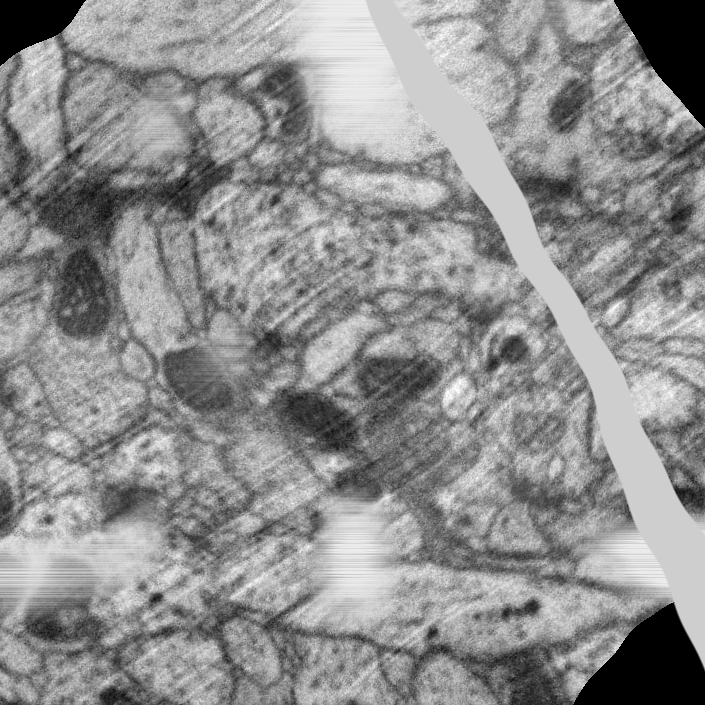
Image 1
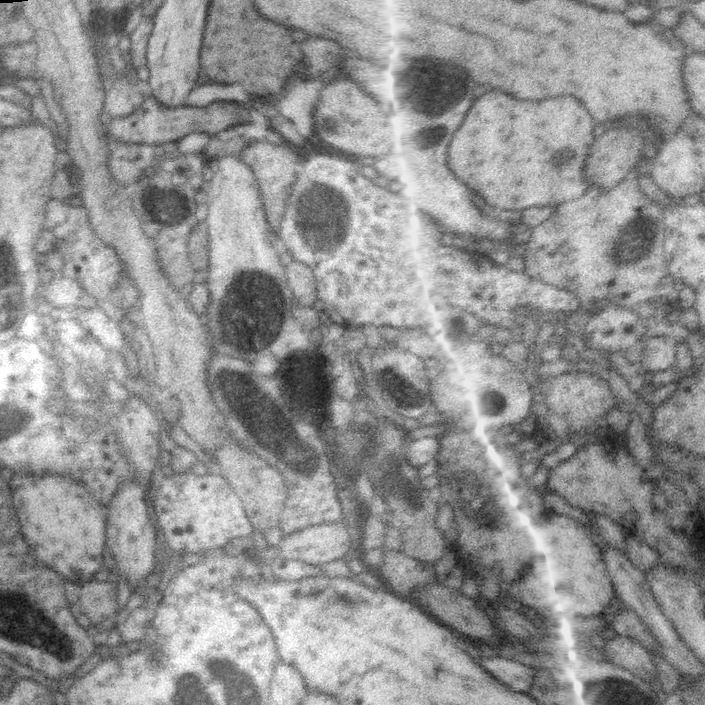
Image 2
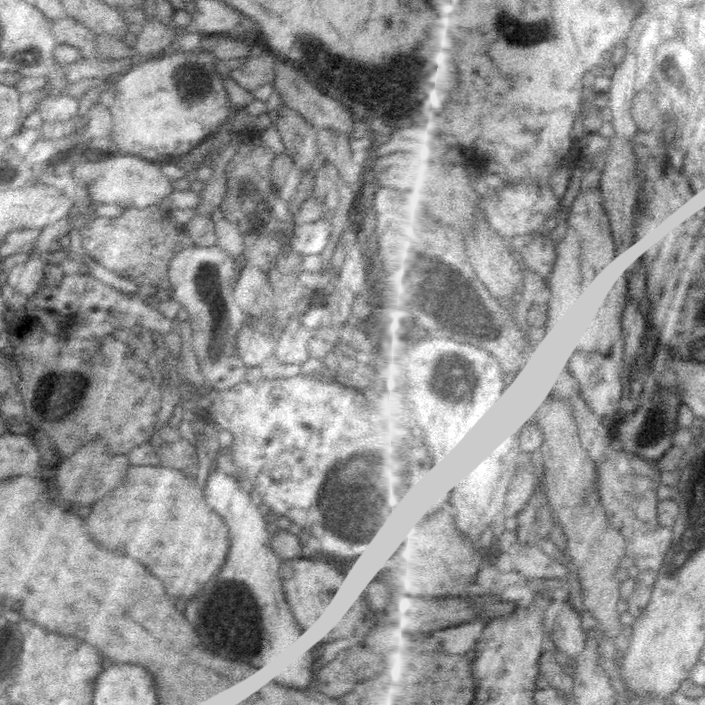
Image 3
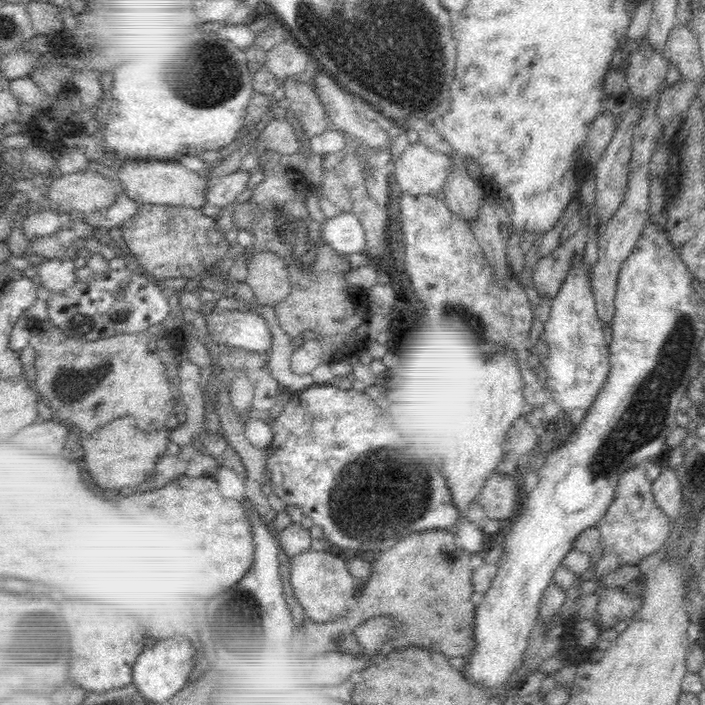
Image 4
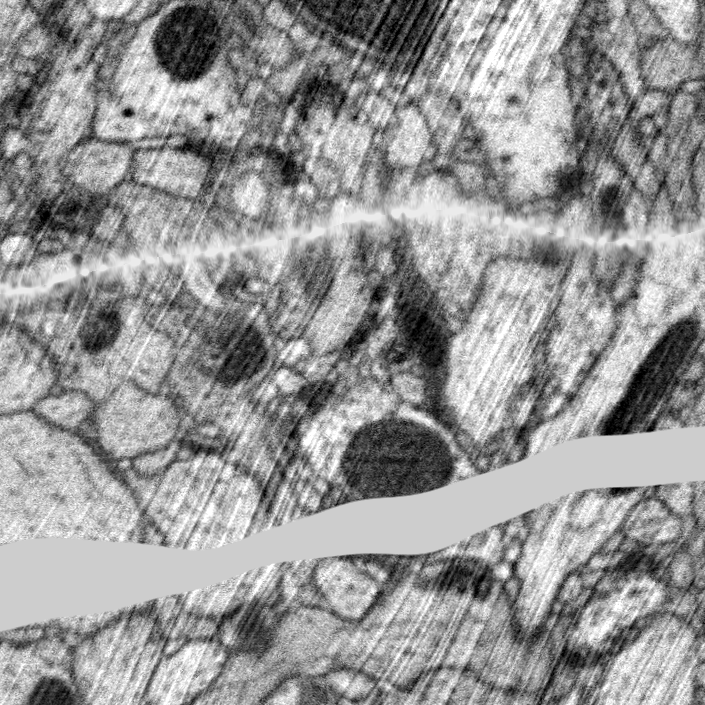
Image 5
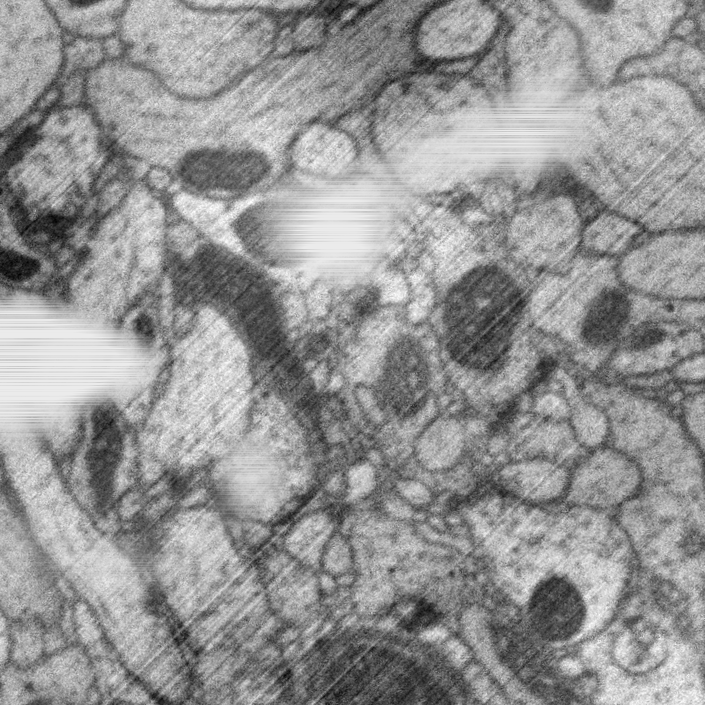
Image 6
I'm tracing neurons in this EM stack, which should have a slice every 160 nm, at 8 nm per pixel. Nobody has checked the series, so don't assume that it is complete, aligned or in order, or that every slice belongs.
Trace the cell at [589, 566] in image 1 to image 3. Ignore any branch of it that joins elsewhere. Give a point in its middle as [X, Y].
[211, 17]

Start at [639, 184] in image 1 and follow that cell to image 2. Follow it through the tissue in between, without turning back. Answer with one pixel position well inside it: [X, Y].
[659, 355]

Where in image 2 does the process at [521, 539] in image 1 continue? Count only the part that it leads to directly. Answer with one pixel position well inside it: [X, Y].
[402, 572]

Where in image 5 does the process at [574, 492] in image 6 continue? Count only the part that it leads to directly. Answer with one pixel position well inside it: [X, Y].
[98, 166]

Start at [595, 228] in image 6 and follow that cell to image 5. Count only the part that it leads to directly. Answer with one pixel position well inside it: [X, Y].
[71, 410]

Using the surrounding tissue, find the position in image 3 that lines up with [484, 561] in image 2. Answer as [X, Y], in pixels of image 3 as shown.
[240, 131]

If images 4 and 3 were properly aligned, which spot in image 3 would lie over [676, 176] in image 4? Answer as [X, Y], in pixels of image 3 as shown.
[682, 155]

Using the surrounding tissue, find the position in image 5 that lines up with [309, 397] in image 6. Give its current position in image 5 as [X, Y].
[407, 293]

